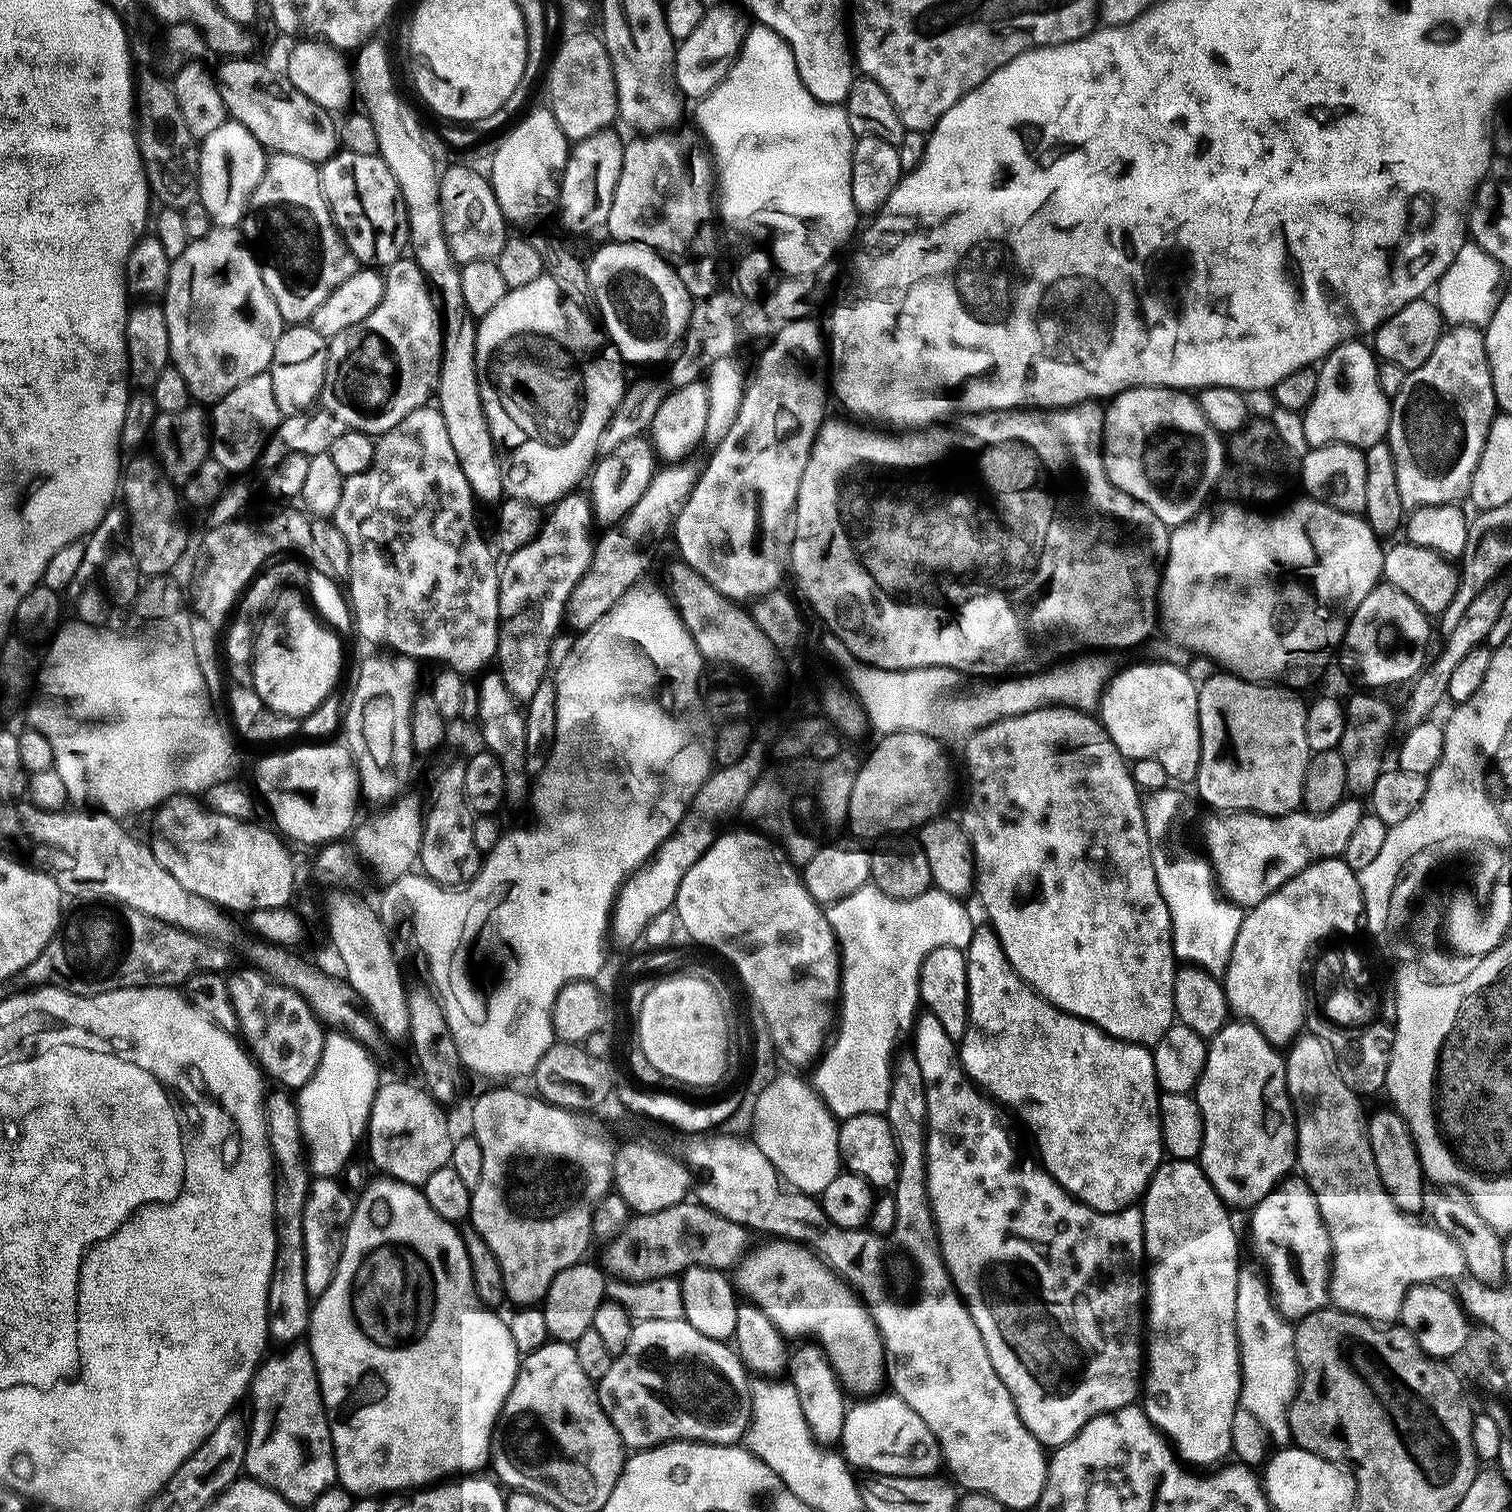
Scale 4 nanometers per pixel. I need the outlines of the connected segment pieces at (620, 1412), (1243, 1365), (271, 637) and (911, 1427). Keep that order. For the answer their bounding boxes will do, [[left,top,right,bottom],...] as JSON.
[[598,1318,754,1450],[1236,1288,1298,1446],[251,591,340,718],[842,1394,941,1476]]

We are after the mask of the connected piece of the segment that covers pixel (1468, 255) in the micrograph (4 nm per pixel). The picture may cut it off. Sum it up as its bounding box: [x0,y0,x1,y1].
[1434,242,1502,329]

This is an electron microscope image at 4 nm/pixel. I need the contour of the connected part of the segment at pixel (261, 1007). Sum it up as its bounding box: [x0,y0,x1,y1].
[227,970,325,1090]

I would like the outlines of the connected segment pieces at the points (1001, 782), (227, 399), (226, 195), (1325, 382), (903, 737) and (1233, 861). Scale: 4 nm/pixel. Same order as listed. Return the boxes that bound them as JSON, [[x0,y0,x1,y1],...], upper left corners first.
[[964,706,1178,1046],[210,371,282,474],[200,119,266,228],[1302,339,1390,450],[848,732,948,840],[1210,798,1362,910]]

